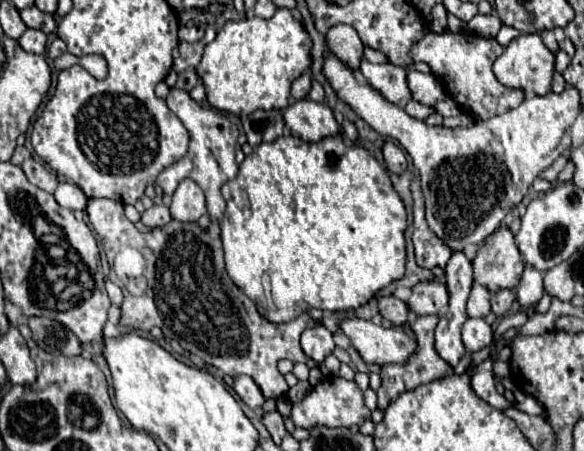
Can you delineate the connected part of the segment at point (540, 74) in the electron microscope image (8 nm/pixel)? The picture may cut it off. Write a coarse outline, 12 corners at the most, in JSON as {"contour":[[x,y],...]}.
{"contour":[[517,36],[493,64],[501,84],[551,92],[555,56]]}

